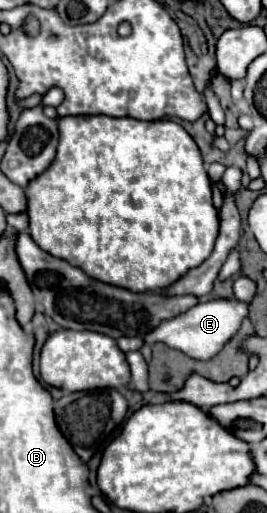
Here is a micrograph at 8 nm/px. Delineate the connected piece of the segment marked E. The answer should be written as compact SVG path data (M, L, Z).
M214 299L206 303L194 305L186 315L178 315L178 319L170 319L170 323L162 323L162 327L156 327L146 335L146 343L166 343L172 349L178 349L192 359L206 361L212 359L230 339L232 335L240 329L242 319L248 315L248 305L240 303L236 299Z

